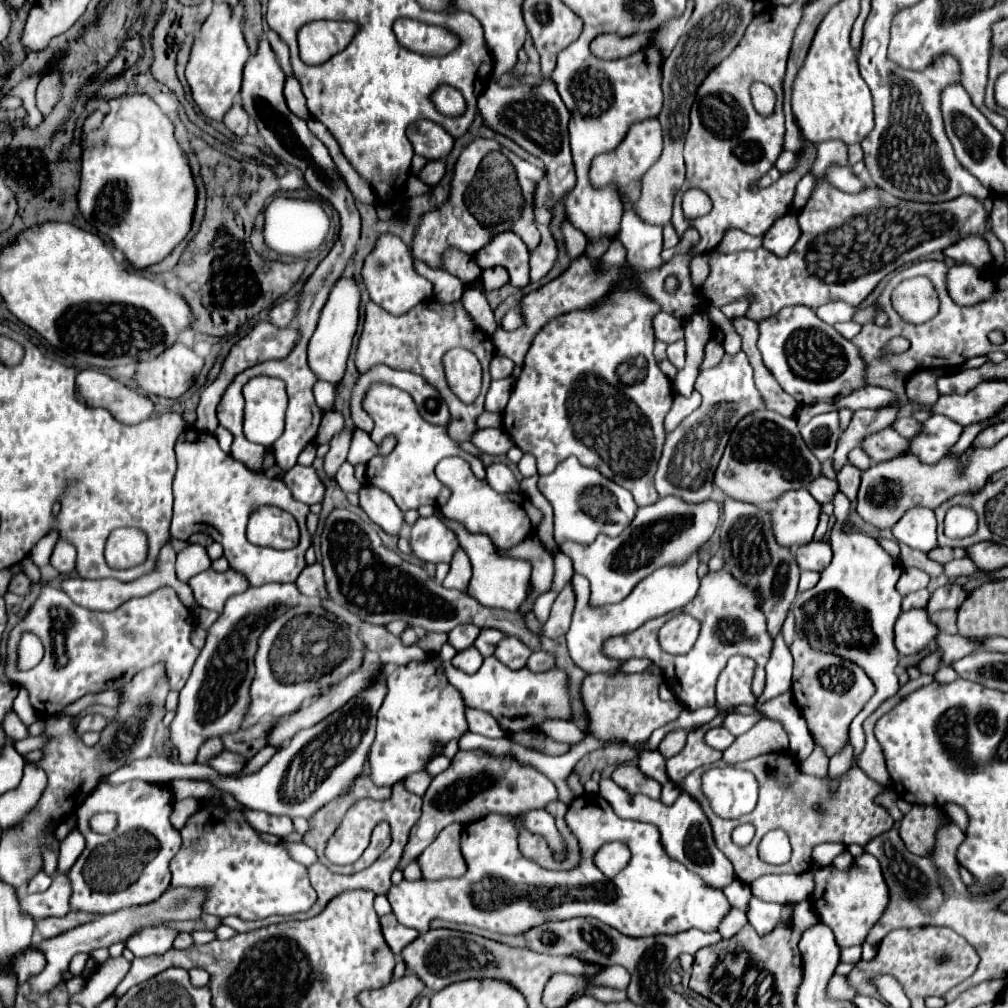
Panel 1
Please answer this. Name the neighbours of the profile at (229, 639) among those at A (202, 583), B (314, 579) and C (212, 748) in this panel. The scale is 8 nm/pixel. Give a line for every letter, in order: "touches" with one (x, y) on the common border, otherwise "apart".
A: touches (229, 597)
B: touches (297, 589)
C: touches (203, 742)

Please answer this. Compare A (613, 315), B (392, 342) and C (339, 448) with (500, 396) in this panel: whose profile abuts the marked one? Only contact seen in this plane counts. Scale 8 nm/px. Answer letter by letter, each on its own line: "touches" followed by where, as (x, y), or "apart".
A: touches (509, 397)
B: touches (485, 394)
C: apart

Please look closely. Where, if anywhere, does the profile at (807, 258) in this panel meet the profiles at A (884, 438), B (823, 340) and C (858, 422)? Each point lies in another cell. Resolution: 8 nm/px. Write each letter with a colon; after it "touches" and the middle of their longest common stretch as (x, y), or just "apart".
A: apart
B: touches (787, 306)
C: apart

